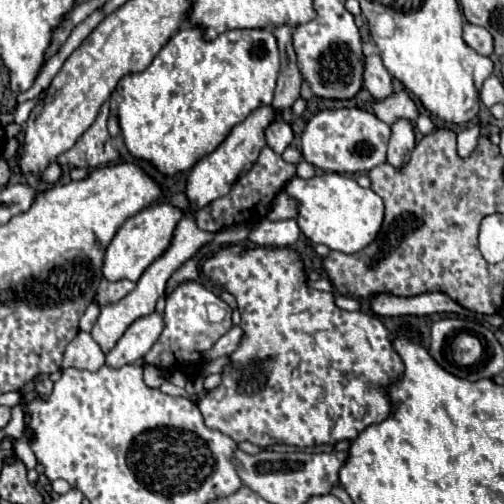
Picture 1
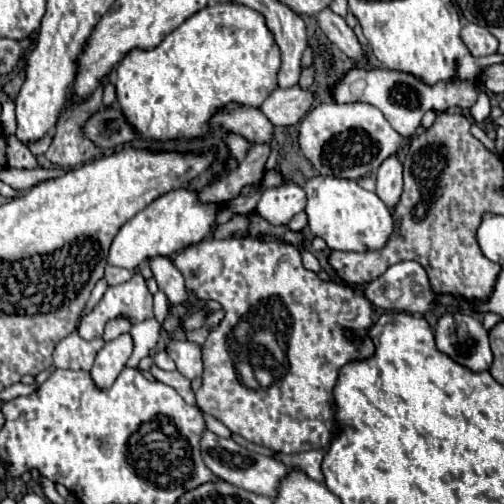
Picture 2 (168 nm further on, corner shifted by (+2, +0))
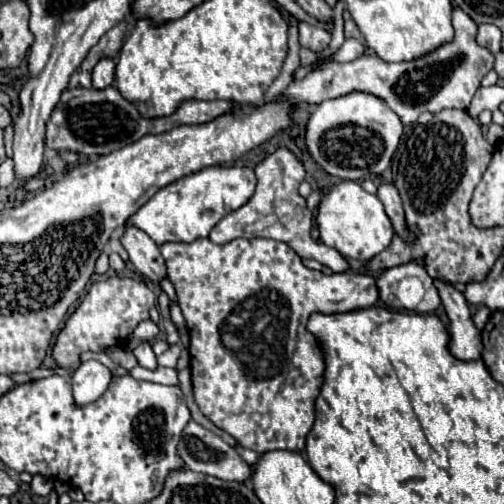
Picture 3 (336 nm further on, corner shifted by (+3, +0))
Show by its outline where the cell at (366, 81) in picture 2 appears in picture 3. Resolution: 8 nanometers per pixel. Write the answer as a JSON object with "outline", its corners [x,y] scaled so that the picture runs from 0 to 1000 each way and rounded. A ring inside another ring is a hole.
{"outline":[[[911,14],[899,18],[899,58],[903,73],[891,85],[879,85],[867,101],[855,101],[835,117],[768,125],[744,105],[732,105],[696,125],[637,125],[637,137],[613,145],[601,161],[577,165],[562,188],[581,212],[593,212],[601,204],[629,208],[645,196],[665,196],[696,181],[724,181],[756,192],[800,244],[823,244],[839,220],[871,224],[875,216],[927,216],[935,192],[954,169],[954,157],[978,137],[982,113],[974,101],[946,89],[946,46],[938,46],[938,38],[931,38],[931,30],[923,30]]]}

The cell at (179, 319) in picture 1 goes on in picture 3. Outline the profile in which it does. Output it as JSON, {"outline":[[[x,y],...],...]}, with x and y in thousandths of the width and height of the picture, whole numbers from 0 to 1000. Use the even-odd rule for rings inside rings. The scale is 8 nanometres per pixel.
{"outline":[[[248,442],[244,466],[240,466],[240,486],[280,546],[288,546],[304,558],[315,558],[319,550],[331,546],[327,518],[315,502],[315,490],[304,482],[304,474],[296,474],[296,466],[288,466],[288,458]]]}

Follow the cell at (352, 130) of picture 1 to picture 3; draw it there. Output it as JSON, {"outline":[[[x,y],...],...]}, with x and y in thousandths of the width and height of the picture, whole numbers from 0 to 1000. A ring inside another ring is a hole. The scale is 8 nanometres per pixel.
{"outline":[[[700,181],[629,208],[609,244],[609,292],[621,315],[661,351],[716,359],[756,347],[784,304],[800,264],[788,224],[744,188]]]}

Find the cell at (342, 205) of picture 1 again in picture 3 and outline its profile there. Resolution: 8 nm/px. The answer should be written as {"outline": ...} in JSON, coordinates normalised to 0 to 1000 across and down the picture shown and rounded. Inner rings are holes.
{"outline":[[[677,359],[673,367],[645,371],[641,379],[645,387],[629,419],[629,450],[645,486],[669,494],[681,510],[712,514],[720,522],[772,490],[784,458],[748,387],[728,383],[708,359]]]}

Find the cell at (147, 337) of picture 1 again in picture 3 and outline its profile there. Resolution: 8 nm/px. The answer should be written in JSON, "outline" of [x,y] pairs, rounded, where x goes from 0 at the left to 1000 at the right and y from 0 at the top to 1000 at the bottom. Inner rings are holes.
{"outline":[[[188,712],[165,716],[145,736],[141,760],[145,760],[145,792],[153,808],[169,808],[192,796],[208,780],[208,772],[220,760],[220,736]]]}

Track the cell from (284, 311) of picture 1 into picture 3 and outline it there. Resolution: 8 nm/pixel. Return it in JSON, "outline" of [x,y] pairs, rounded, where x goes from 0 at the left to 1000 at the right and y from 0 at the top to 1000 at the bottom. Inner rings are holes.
{"outline":[[[411,470],[403,474],[387,474],[383,482],[323,482],[315,486],[315,498],[327,514],[327,530],[331,530],[331,550],[335,558],[347,565],[347,581],[351,581],[351,597],[355,609],[363,617],[371,653],[375,653],[375,704],[379,704],[379,748],[383,748],[383,788],[387,800],[395,804],[399,819],[435,851],[442,851],[446,859],[454,859],[474,883],[502,891],[510,899],[526,899],[526,895],[542,895],[542,891],[573,891],[573,895],[593,895],[601,899],[605,891],[605,867],[621,847],[625,835],[625,815],[621,815],[621,800],[625,788],[633,784],[633,768],[641,756],[641,700],[633,692],[633,681],[625,677],[625,669],[605,653],[609,633],[617,621],[637,617],[637,621],[685,621],[685,617],[700,617],[700,613],[724,613],[724,609],[740,609],[752,593],[752,577],[748,577],[748,554],[736,542],[657,542],[657,546],[641,546],[637,538],[621,538],[609,534],[597,522],[597,510],[565,482],[542,478],[542,474],[462,474],[446,486],[431,486],[423,478],[415,478]]]}

